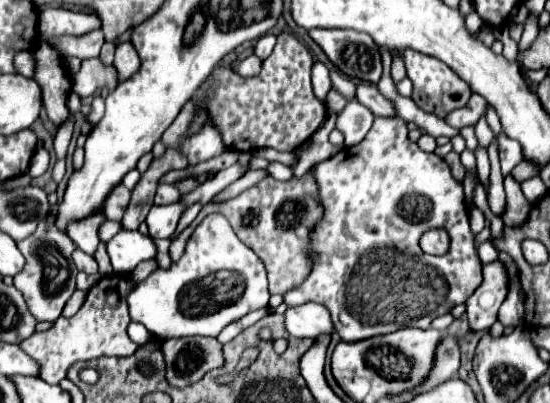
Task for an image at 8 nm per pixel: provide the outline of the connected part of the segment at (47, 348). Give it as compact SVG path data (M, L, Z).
M111 274L103 276L99 284L95 284L89 292L87 298L81 306L81 310L71 316L63 318L59 316L57 322L45 332L35 332L27 340L23 340L19 346L23 352L27 352L31 358L35 358L41 366L41 378L49 384L59 384L65 376L67 370L79 362L79 360L95 360L101 356L131 356L137 350L137 344L131 342L127 336L127 326L131 322L129 318L129 304L127 296L133 292L137 284L129 274Z

